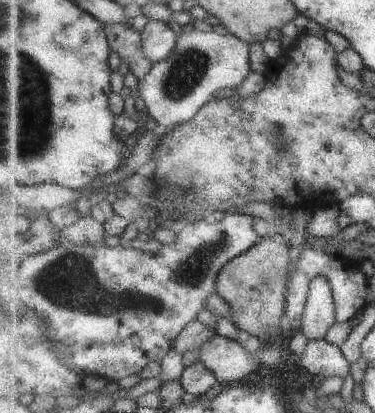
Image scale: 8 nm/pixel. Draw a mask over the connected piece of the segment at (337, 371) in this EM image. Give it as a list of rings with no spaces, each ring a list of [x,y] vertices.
[[[326,339],[310,340],[300,356],[300,362],[302,367],[318,379],[331,376],[345,379],[351,370],[351,362],[345,358],[341,345],[335,345]]]

